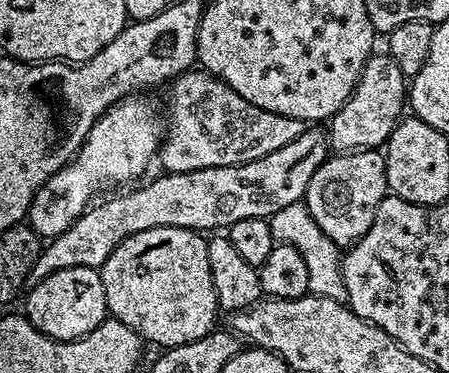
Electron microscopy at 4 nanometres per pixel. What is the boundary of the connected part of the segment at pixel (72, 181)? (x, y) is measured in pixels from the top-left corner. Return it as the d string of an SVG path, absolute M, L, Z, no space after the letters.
M133 95L123 97L116 105L108 108L101 117L90 127L86 139L80 145L76 156L68 164L60 168L50 179L46 179L44 186L36 192L28 208L27 224L31 225L35 233L41 238L51 239L57 237L66 227L70 227L80 217L85 209L89 208L92 196L103 185L116 185L119 181L132 181L140 177L148 169L148 164L157 156L162 140L162 125L156 122L156 105L148 95Z

